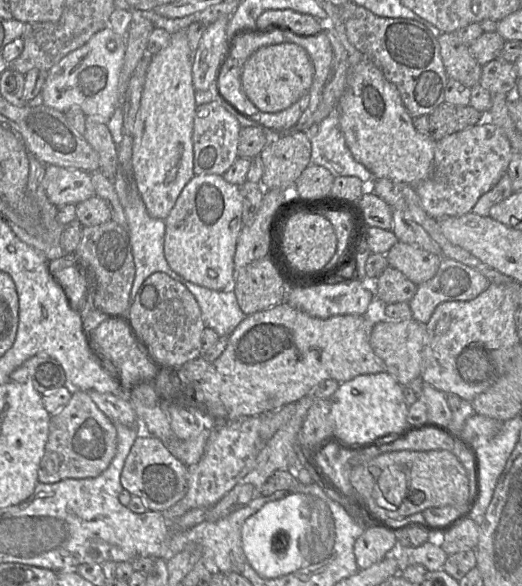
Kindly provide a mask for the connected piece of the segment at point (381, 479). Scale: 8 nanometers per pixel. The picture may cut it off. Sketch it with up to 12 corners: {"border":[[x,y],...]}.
{"border":[[448,451],[383,453],[354,467],[377,516],[459,510],[474,487]]}

